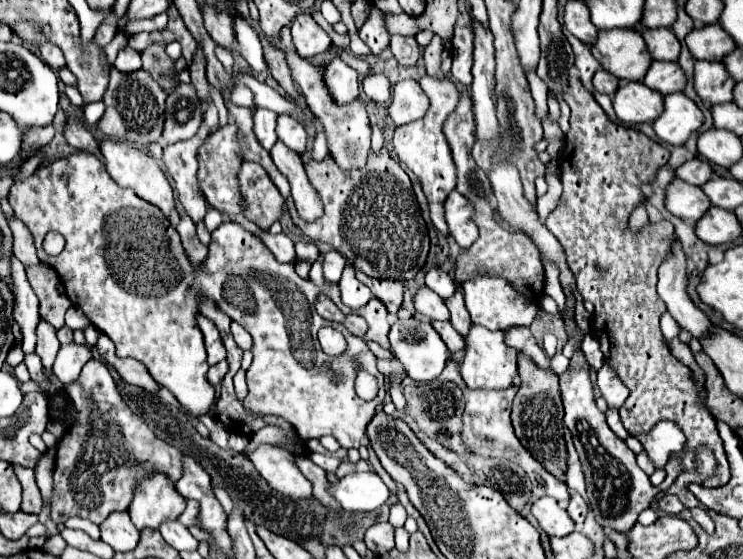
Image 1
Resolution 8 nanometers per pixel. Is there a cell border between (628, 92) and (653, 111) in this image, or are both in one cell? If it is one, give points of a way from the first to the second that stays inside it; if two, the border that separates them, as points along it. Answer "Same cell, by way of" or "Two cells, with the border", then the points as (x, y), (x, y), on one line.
Same cell, by way of (639, 104)

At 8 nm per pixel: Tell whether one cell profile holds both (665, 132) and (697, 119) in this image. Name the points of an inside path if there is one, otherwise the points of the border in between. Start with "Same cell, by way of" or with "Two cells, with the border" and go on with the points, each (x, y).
Same cell, by way of (666, 128)

